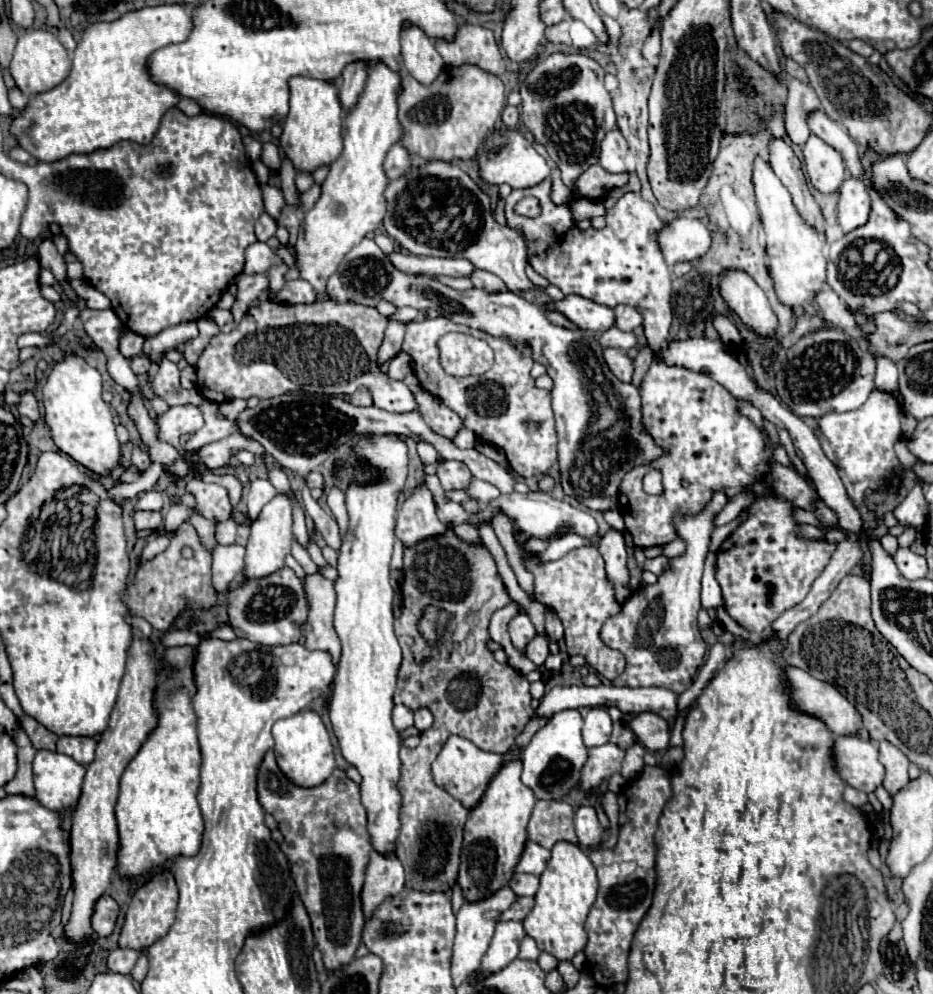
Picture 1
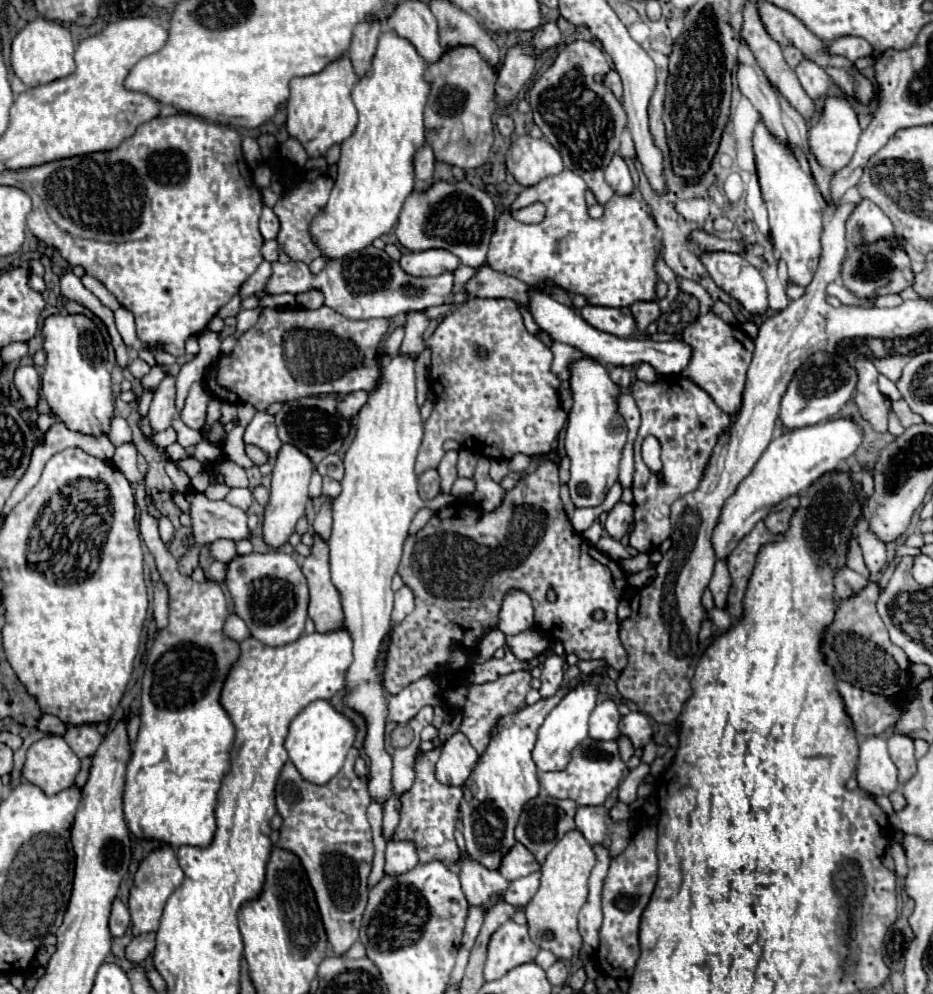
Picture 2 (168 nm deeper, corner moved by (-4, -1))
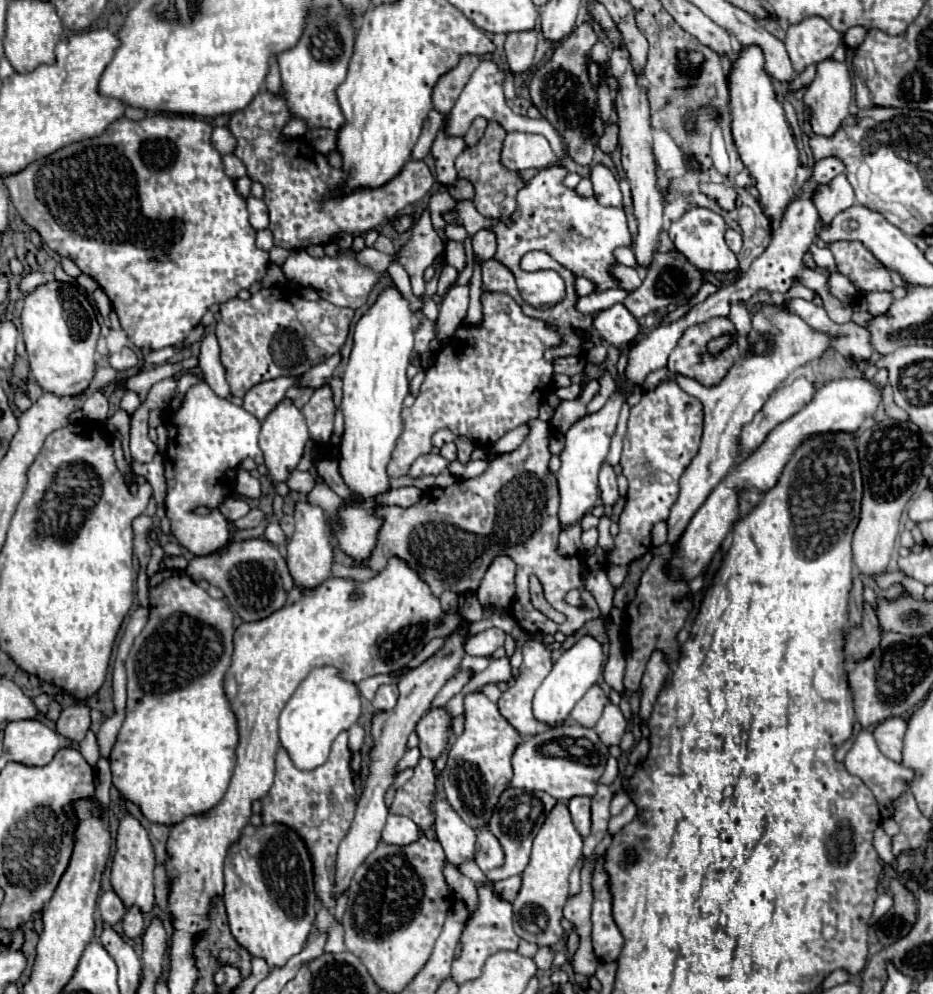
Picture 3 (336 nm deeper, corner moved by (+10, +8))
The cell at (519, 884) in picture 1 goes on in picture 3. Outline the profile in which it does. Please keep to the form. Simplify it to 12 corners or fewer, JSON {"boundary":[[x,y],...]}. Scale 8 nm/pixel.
{"boundary":[[520,876],[496,882],[500,898],[512,902],[520,890]]}

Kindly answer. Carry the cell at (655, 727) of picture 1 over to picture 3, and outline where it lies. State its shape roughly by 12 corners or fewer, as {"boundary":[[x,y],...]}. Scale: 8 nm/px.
{"boundary":[[606,704],[594,732],[606,746],[620,744],[626,732],[622,710]]}

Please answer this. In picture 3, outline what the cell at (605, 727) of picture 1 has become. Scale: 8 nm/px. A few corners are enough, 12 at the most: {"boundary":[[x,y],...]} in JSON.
{"boundary":[[594,684],[574,706],[570,718],[594,728],[608,696]]}

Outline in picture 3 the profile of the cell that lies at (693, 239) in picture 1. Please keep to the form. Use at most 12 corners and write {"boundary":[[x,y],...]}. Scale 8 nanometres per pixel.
{"boundary":[[728,228],[726,238],[734,254],[740,252],[742,234]]}

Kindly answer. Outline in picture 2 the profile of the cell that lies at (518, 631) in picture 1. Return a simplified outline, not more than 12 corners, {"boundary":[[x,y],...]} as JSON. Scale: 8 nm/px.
{"boundary":[[508,591],[498,629],[516,635],[534,627],[532,599]]}

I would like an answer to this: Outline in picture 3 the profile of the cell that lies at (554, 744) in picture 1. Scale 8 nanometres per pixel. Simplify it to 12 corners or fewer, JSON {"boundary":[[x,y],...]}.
{"boundary":[[584,636],[534,694],[534,718],[564,724],[604,668]]}

